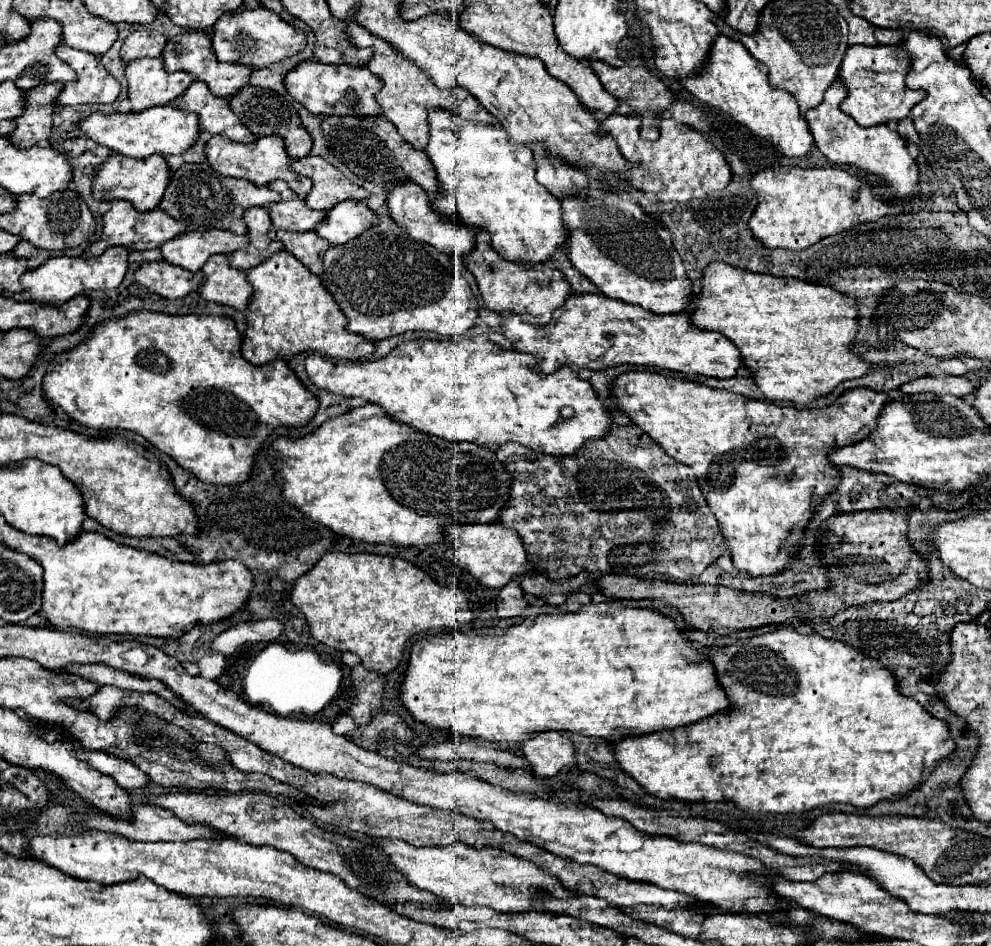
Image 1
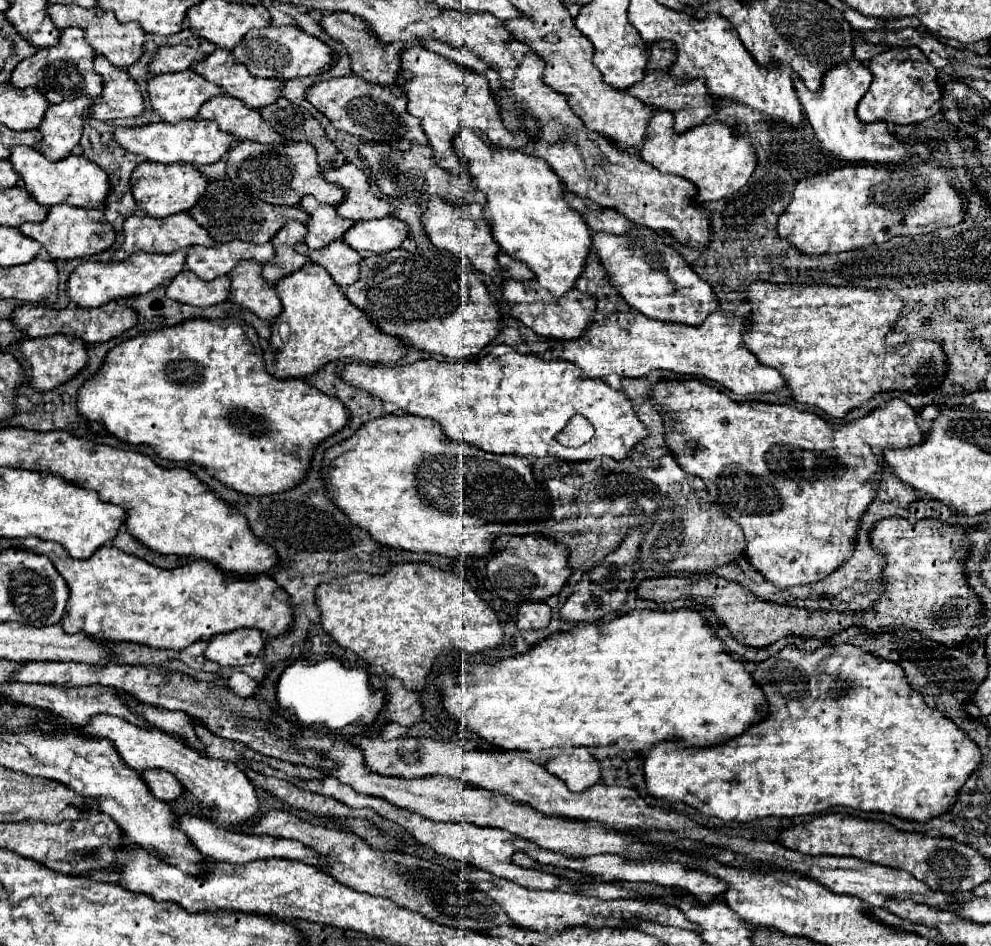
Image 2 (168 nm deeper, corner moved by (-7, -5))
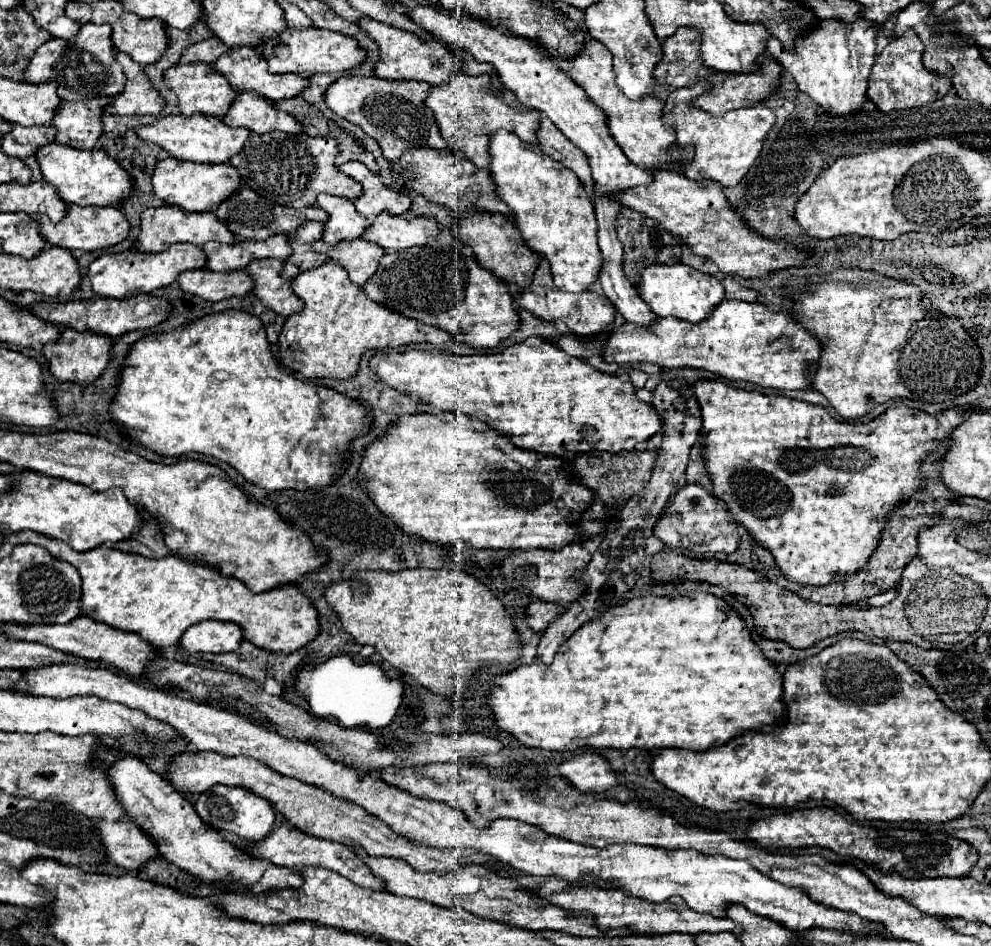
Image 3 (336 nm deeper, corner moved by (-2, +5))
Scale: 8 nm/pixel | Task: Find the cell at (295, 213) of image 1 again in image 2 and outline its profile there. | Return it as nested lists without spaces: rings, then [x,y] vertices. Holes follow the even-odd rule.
[[[301,197],[299,207],[303,207],[309,213],[309,221],[305,223],[307,235],[303,243],[309,249],[321,249],[329,245],[335,239],[341,239],[343,233],[355,223],[349,219],[341,219],[333,205],[325,205],[315,201],[313,197]]]

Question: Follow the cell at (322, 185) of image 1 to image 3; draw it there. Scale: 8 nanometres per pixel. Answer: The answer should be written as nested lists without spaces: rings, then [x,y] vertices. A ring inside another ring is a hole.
[[[352,161],[346,165],[340,165],[340,171],[350,175],[352,179],[356,179],[364,189],[364,195],[354,201],[360,215],[372,219],[372,217],[380,215],[382,211],[388,211],[390,215],[404,215],[410,211],[412,199],[408,195],[402,195],[402,193],[394,191],[392,187],[388,187],[382,181],[382,177],[372,173],[366,165]]]

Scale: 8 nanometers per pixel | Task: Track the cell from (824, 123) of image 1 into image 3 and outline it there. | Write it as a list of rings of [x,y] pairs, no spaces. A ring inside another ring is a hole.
[[[834,19],[818,21],[818,27],[814,27],[814,31],[798,35],[794,43],[794,55],[788,55],[784,45],[774,37],[770,37],[770,43],[766,43],[766,47],[770,47],[770,55],[778,63],[782,63],[784,69],[788,69],[800,91],[808,93],[832,115],[838,115],[842,119],[854,117],[854,113],[858,113],[858,109],[866,101],[868,77],[876,59],[876,29],[868,19],[856,23]]]

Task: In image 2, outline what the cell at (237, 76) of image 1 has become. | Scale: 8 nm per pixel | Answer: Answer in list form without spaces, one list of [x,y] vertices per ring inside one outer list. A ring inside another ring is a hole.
[[[215,49],[211,57],[205,57],[203,61],[199,61],[199,65],[193,65],[191,69],[207,81],[225,89],[227,95],[243,101],[247,107],[253,109],[259,109],[279,99],[279,91],[283,87],[283,81],[279,79],[253,77],[243,63],[233,59],[229,49]]]

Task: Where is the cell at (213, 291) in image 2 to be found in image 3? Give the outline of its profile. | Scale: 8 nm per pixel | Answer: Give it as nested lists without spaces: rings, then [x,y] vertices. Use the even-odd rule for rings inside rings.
[[[210,269],[186,271],[178,277],[182,291],[198,295],[208,301],[222,301],[228,297],[242,297],[254,289],[254,279],[244,271],[212,273]]]

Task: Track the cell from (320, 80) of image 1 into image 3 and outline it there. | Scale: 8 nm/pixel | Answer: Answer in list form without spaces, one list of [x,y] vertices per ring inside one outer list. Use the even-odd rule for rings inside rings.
[[[342,77],[326,91],[326,105],[350,123],[362,127],[372,139],[378,141],[382,155],[394,163],[408,149],[428,147],[446,149],[452,143],[440,137],[434,113],[426,107],[424,99],[430,91],[422,81],[382,81],[378,77]]]

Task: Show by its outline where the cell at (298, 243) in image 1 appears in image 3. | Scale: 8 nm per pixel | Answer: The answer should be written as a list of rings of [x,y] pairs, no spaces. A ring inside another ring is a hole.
[[[356,239],[352,243],[342,241],[326,253],[334,263],[340,263],[348,273],[350,281],[356,285],[366,285],[374,271],[378,269],[378,261],[384,255],[384,249],[376,243],[368,243],[364,239]]]

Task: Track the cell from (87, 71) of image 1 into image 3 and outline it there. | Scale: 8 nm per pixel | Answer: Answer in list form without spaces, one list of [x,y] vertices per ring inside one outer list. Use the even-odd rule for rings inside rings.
[[[118,53],[118,61],[122,63],[128,77],[126,87],[104,111],[112,115],[160,115],[166,101],[150,83],[148,75],[144,73],[144,67],[132,61],[126,53]]]

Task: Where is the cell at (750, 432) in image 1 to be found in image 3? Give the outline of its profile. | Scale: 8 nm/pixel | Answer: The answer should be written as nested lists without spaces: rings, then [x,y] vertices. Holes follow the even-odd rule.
[[[698,381],[692,389],[694,389],[694,395],[696,395],[700,409],[702,409],[702,423],[704,423],[702,435],[706,439],[706,469],[708,469],[712,483],[714,483],[714,495],[726,503],[732,517],[748,529],[748,533],[754,537],[754,541],[766,545],[772,551],[776,565],[780,567],[784,577],[788,581],[802,583],[802,585],[826,585],[826,583],[836,581],[838,577],[854,575],[854,571],[860,571],[860,567],[868,563],[870,555],[876,551],[876,547],[880,543],[880,535],[884,531],[882,523],[886,519],[890,519],[892,513],[902,503],[914,499],[916,491],[922,491],[926,487],[924,475],[920,471],[922,461],[932,451],[936,451],[942,441],[948,441],[954,427],[964,423],[970,415],[970,409],[962,409],[962,407],[948,409],[948,411],[938,413],[938,415],[928,415],[920,409],[912,409],[912,407],[906,407],[902,403],[894,403],[884,415],[872,419],[870,423],[848,423],[848,421],[832,417],[822,405],[810,405],[810,403],[788,399],[782,395],[762,395],[756,391],[736,389],[736,387],[724,385],[720,381]]]

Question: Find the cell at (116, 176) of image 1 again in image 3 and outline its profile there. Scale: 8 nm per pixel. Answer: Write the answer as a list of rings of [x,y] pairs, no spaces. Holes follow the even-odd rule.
[[[168,157],[160,161],[152,175],[154,193],[164,199],[168,205],[178,205],[186,211],[200,213],[200,211],[214,211],[222,199],[230,199],[234,191],[240,191],[242,177],[240,173],[230,165],[210,165],[210,163],[192,163],[192,161],[180,161],[174,157]]]

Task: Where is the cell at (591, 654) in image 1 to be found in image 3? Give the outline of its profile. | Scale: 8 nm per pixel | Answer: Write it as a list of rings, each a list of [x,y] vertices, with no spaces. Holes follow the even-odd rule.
[[[696,591],[692,595],[680,597],[658,597],[658,595],[642,595],[634,597],[622,605],[612,607],[602,617],[592,619],[590,623],[582,625],[566,643],[562,643],[560,653],[554,657],[552,665],[544,665],[542,661],[532,661],[530,665],[520,665],[518,669],[496,677],[490,707],[496,715],[496,723],[512,733],[522,745],[526,747],[540,747],[548,751],[576,751],[580,747],[594,747],[594,749],[668,749],[680,747],[690,751],[706,751],[714,745],[724,745],[730,739],[748,733],[748,731],[762,731],[768,727],[776,727],[784,721],[784,695],[782,695],[782,675],[778,673],[776,665],[762,655],[762,649],[752,641],[750,631],[744,619],[720,597],[704,591]]]

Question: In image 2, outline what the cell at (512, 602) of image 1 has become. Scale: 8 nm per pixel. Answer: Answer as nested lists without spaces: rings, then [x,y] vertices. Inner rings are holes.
[[[523,601],[517,611],[519,629],[541,629],[551,621],[551,607],[545,601]]]

